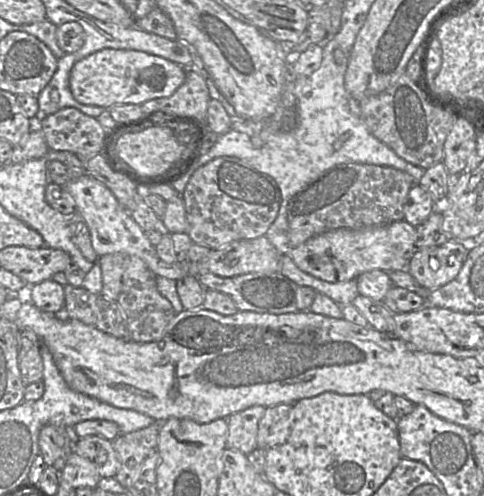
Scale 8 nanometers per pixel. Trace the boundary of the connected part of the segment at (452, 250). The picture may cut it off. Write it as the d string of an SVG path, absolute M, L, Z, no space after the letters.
M454 238L440 246L418 248L406 271L420 286L433 290L456 278L468 251L461 241Z

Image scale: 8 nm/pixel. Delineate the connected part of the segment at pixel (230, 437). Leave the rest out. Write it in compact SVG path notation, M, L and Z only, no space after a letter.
M255 405L230 415L226 447L246 455L257 448L258 424L265 411L264 406Z

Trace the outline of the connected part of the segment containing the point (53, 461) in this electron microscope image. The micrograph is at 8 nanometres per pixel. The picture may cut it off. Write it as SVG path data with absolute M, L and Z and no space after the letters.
M54 425L43 426L39 433L38 445L46 467L54 467L61 474L77 440L72 429Z

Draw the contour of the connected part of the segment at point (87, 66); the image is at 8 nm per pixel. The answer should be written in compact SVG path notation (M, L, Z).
M103 49L78 61L71 69L69 88L74 99L84 105L107 108L137 104L171 96L184 82L186 69L181 65L145 52Z

